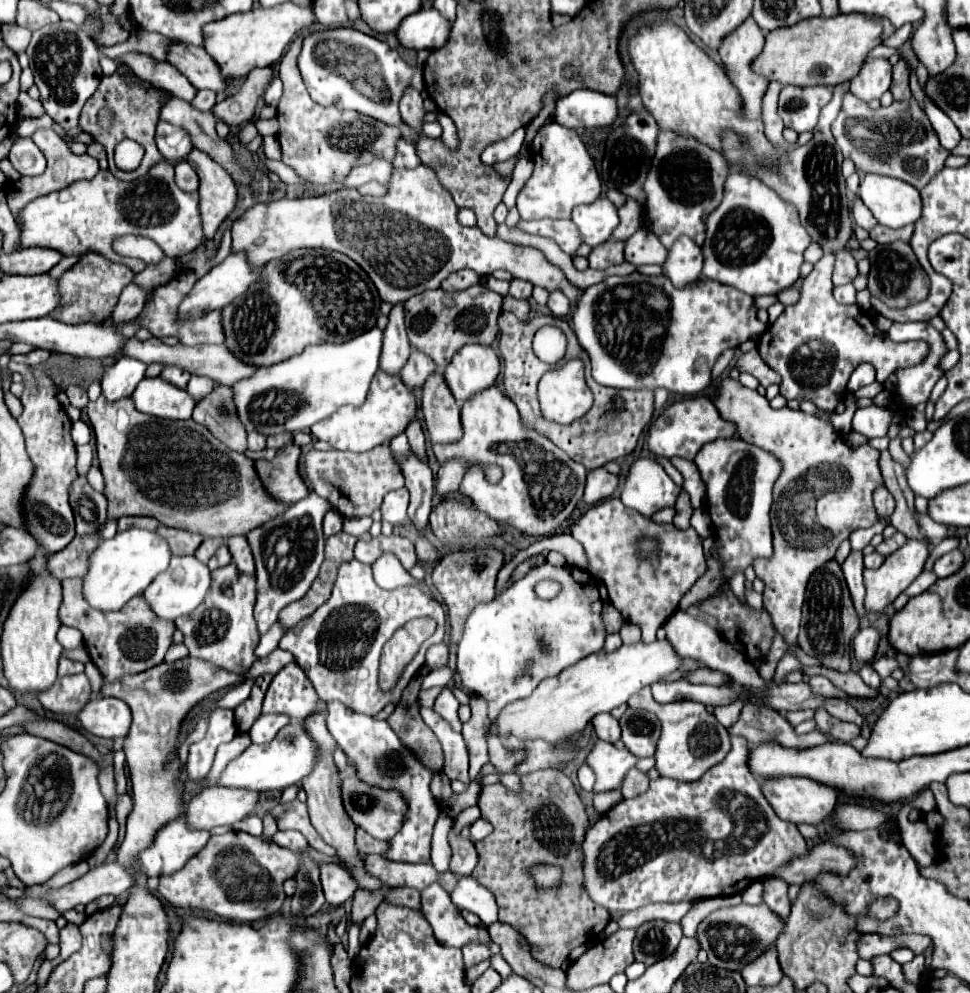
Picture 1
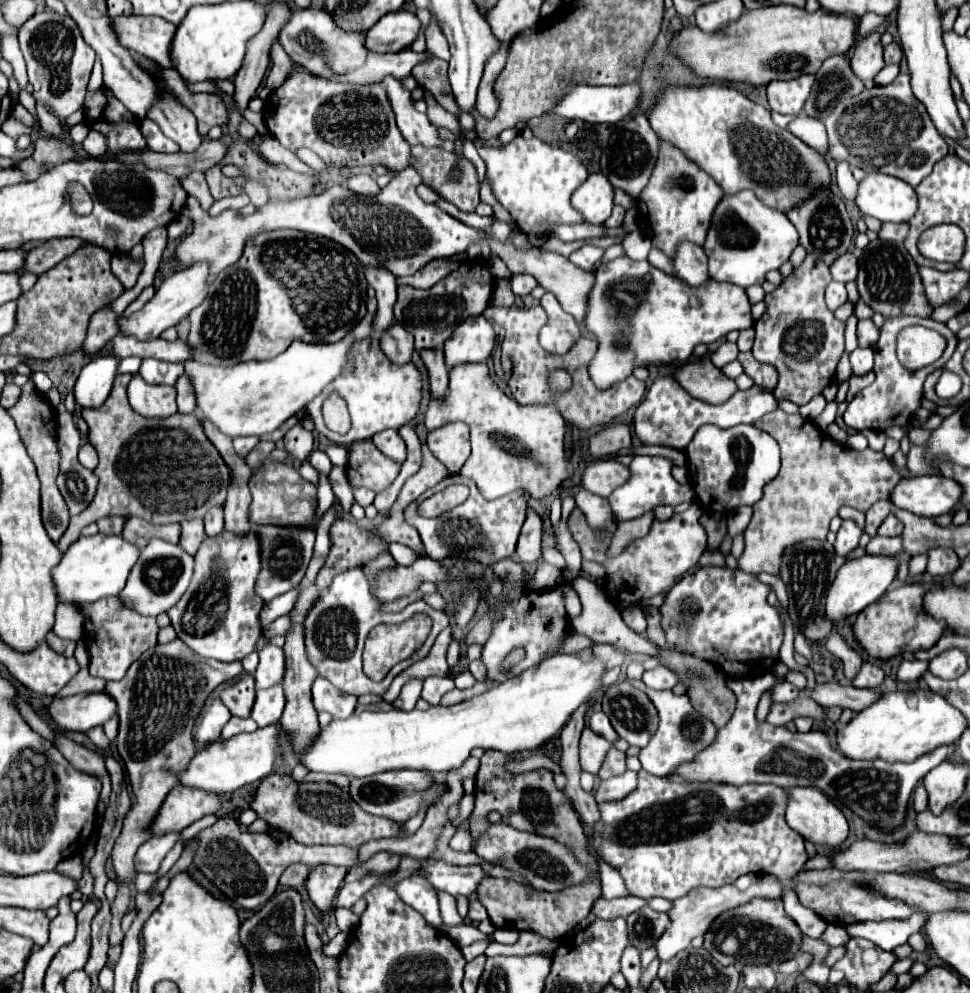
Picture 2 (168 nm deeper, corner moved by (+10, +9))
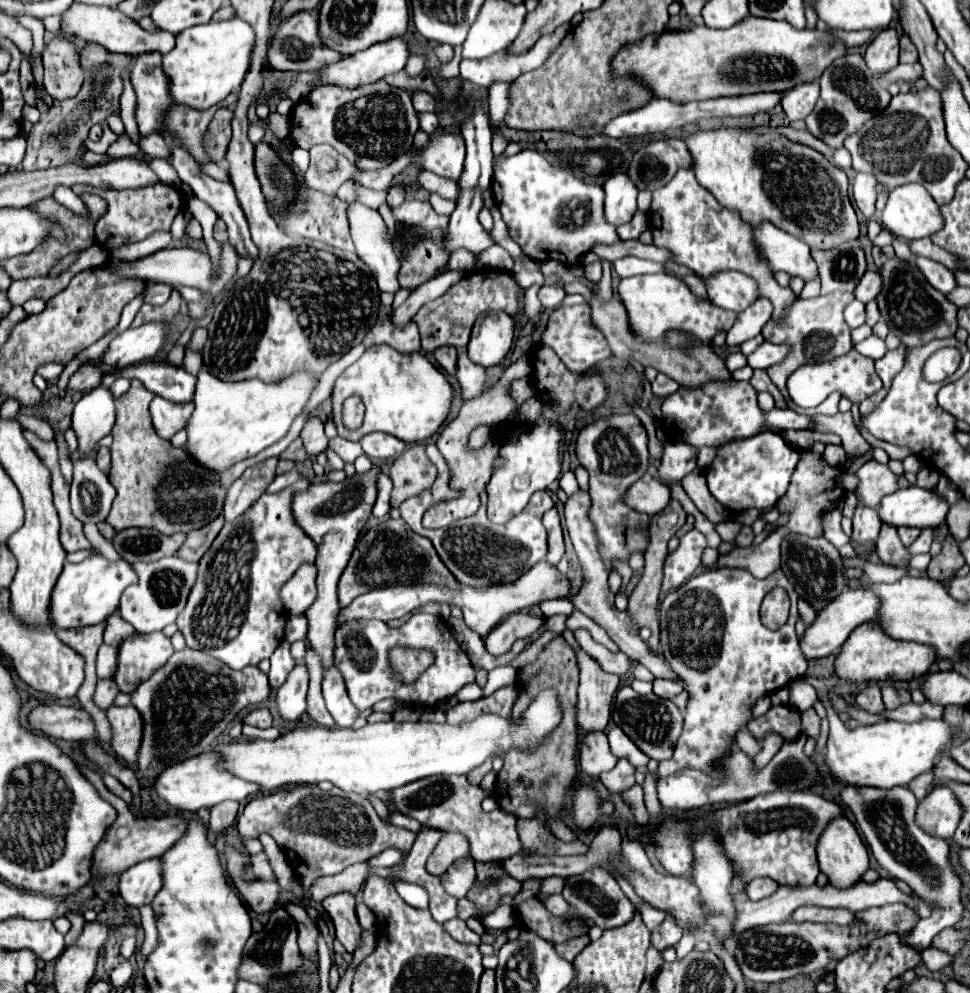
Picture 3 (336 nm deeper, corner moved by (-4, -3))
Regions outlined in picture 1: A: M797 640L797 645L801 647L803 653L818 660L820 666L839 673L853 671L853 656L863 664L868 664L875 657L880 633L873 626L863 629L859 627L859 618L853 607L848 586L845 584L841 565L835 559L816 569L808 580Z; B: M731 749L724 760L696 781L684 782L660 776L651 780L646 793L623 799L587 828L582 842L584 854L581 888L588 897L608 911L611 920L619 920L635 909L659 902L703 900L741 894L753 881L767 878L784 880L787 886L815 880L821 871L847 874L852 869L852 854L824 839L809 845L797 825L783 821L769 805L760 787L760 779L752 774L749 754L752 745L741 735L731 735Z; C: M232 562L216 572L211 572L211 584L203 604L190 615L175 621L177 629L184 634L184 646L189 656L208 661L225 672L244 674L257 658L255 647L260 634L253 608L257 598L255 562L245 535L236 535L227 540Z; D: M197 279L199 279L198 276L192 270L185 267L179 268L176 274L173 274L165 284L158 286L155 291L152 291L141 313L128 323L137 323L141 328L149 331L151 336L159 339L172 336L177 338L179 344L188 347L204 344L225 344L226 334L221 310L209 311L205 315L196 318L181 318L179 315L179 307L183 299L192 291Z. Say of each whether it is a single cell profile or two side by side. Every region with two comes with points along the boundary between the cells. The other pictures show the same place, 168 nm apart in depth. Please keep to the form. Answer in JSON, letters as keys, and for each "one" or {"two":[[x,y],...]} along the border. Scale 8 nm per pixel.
{"A":{"two":[[860,629],[851,641],[853,655]]},"B":{"two":[[810,845],[803,853],[790,858],[782,864],[771,877]]},"C":{"two":[[232,561],[240,572],[253,575]]},"D":"one"}

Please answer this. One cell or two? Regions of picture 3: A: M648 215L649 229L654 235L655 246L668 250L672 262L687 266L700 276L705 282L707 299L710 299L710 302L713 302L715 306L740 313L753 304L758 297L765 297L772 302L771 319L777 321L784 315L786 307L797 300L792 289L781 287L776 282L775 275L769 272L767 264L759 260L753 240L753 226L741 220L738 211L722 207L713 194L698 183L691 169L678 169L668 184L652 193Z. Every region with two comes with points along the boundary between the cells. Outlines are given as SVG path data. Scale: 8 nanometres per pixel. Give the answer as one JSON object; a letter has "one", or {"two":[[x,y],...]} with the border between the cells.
{"A":{"two":[[703,279],[721,269],[735,269],[746,273],[755,281],[759,296]]}}

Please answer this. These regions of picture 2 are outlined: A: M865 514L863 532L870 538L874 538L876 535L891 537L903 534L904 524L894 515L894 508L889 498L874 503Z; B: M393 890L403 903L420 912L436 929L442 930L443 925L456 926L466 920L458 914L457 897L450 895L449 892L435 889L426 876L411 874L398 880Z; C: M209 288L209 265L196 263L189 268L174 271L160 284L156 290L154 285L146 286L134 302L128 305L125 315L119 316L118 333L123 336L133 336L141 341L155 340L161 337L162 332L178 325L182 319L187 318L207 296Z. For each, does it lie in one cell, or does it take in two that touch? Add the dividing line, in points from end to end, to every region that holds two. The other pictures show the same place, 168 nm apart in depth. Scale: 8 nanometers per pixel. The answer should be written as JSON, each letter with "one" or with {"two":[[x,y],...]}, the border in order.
{"A":{"two":[[893,509],[879,525],[877,534]]},"B":{"two":[[436,889],[438,911],[443,924]]},"C":{"two":[[155,289],[150,299],[136,310],[125,315]]}}

